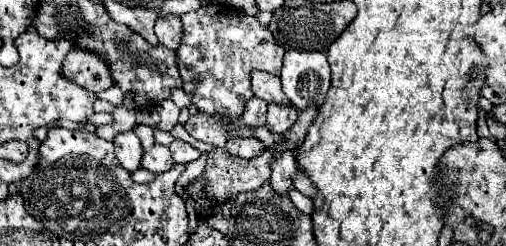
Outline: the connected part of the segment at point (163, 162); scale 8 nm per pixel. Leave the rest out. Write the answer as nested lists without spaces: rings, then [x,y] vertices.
[[[155,144],[151,150],[147,150],[147,152],[143,154],[141,166],[147,168],[147,170],[151,170],[153,174],[163,174],[163,172],[171,170],[173,158],[171,158],[171,154],[169,154],[169,148]]]

